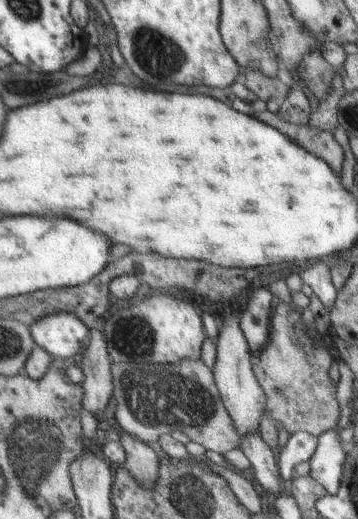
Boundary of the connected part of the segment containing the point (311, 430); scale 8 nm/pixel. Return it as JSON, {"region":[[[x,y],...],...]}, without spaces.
{"region":[[[277,301],[274,315],[271,316],[269,342],[257,352],[254,372],[263,392],[266,392],[267,418],[273,423],[283,424],[289,435],[303,431],[318,437],[324,432],[331,432],[339,408],[333,398],[333,384],[327,380],[331,358],[321,344],[317,350],[317,346],[305,334],[300,315],[300,310],[292,304]]]}

